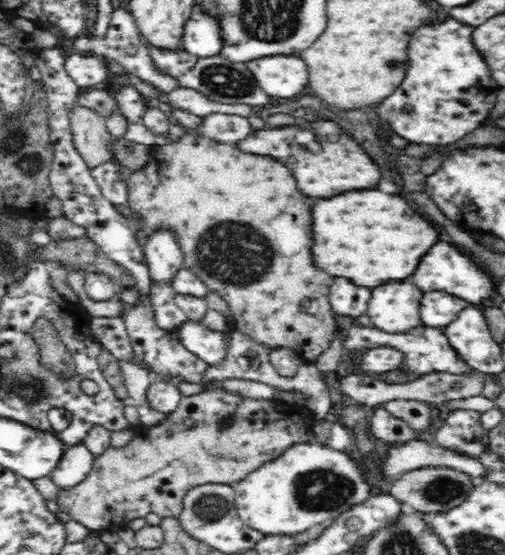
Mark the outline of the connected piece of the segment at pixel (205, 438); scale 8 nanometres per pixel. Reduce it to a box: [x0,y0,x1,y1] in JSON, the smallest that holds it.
[56,391,314,533]

